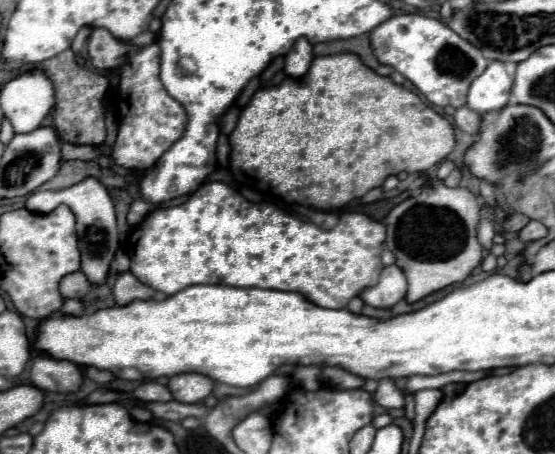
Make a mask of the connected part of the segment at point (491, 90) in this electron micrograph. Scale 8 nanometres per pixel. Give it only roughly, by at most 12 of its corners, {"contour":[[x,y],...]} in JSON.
{"contour":[[502,62],[470,84],[468,108],[484,114],[510,100],[512,78]]}

